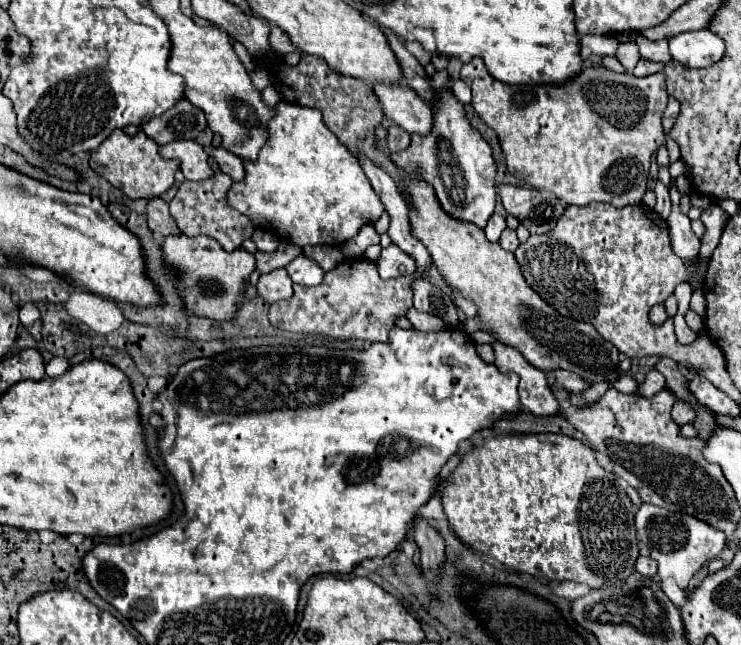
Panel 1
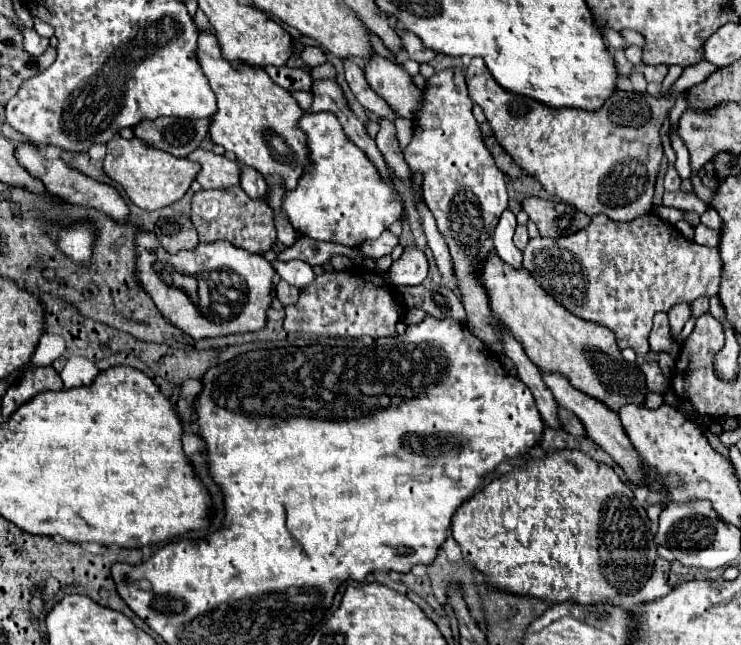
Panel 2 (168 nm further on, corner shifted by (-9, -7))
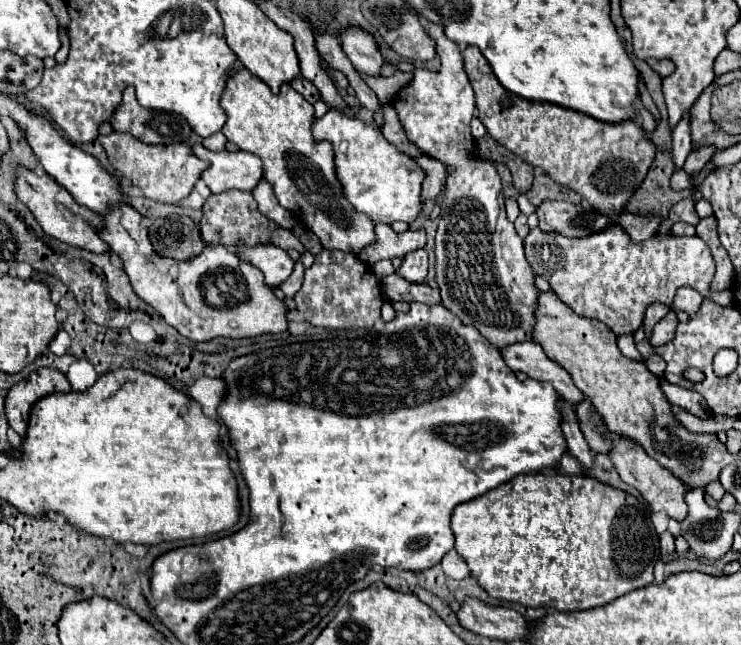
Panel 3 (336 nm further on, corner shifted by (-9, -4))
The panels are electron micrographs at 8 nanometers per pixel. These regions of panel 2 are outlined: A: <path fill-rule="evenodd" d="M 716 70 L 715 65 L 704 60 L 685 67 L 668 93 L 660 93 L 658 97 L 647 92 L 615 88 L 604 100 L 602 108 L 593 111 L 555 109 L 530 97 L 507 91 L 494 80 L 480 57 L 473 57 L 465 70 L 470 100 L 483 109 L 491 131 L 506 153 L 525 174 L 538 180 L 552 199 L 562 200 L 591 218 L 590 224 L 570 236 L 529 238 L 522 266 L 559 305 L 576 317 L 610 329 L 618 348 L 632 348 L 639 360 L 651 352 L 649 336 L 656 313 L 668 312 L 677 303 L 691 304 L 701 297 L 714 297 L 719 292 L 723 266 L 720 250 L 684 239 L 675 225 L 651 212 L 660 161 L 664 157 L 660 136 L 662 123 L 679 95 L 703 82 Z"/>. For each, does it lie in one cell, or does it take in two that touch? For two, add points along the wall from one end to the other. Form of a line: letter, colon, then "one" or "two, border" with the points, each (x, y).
A: two, border (650, 212), (624, 221), (613, 219), (603, 213), (594, 214), (590, 217)

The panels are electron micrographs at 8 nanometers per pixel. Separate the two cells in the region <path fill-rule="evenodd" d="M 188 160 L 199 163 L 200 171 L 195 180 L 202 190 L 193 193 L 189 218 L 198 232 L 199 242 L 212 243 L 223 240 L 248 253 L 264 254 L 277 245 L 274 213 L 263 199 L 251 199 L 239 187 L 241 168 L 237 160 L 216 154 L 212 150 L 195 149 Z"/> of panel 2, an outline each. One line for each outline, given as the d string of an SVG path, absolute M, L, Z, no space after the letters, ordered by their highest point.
M195 149L188 154L188 160L199 163L200 171L195 180L202 185L202 190L220 190L239 186L241 168L237 160L216 154L212 150Z
M239 186L193 193L189 218L196 227L199 242L205 244L223 240L255 254L264 254L277 245L274 213L268 203L263 199L251 199Z

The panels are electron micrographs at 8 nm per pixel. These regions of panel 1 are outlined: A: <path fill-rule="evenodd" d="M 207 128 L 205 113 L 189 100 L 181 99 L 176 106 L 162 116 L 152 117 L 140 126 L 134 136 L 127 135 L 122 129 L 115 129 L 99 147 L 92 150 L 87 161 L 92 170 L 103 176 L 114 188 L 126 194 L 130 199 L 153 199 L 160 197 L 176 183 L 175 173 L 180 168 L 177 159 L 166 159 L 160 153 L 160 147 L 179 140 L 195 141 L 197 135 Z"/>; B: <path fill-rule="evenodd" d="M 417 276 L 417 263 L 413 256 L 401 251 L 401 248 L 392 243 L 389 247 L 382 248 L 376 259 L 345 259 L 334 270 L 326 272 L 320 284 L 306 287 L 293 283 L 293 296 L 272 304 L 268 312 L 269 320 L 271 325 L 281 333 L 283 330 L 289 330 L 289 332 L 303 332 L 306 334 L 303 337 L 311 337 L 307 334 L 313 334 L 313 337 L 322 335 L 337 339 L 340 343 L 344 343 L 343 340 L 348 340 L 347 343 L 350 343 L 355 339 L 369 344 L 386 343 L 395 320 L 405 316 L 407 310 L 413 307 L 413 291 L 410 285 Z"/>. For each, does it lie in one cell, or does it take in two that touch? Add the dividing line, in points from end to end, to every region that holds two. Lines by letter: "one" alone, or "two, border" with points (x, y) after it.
A: two, border (140, 130), (150, 138), (159, 147)
B: two, border (369, 260), (374, 263), (378, 274), (382, 278), (417, 274)

